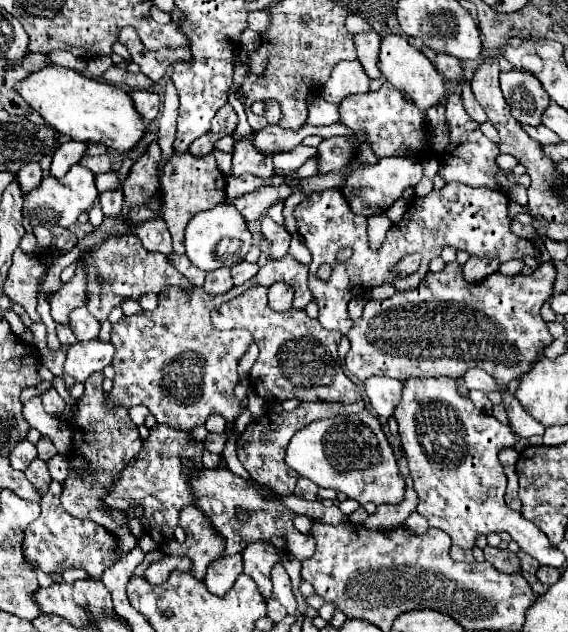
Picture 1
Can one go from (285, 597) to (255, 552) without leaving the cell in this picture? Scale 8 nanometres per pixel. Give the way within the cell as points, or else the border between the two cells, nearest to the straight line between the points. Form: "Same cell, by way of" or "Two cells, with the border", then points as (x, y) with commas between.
Two cells, with the border (272, 598), (271, 570), (272, 567), (274, 567), (274, 565), (278, 563), (278, 561), (281, 561)

